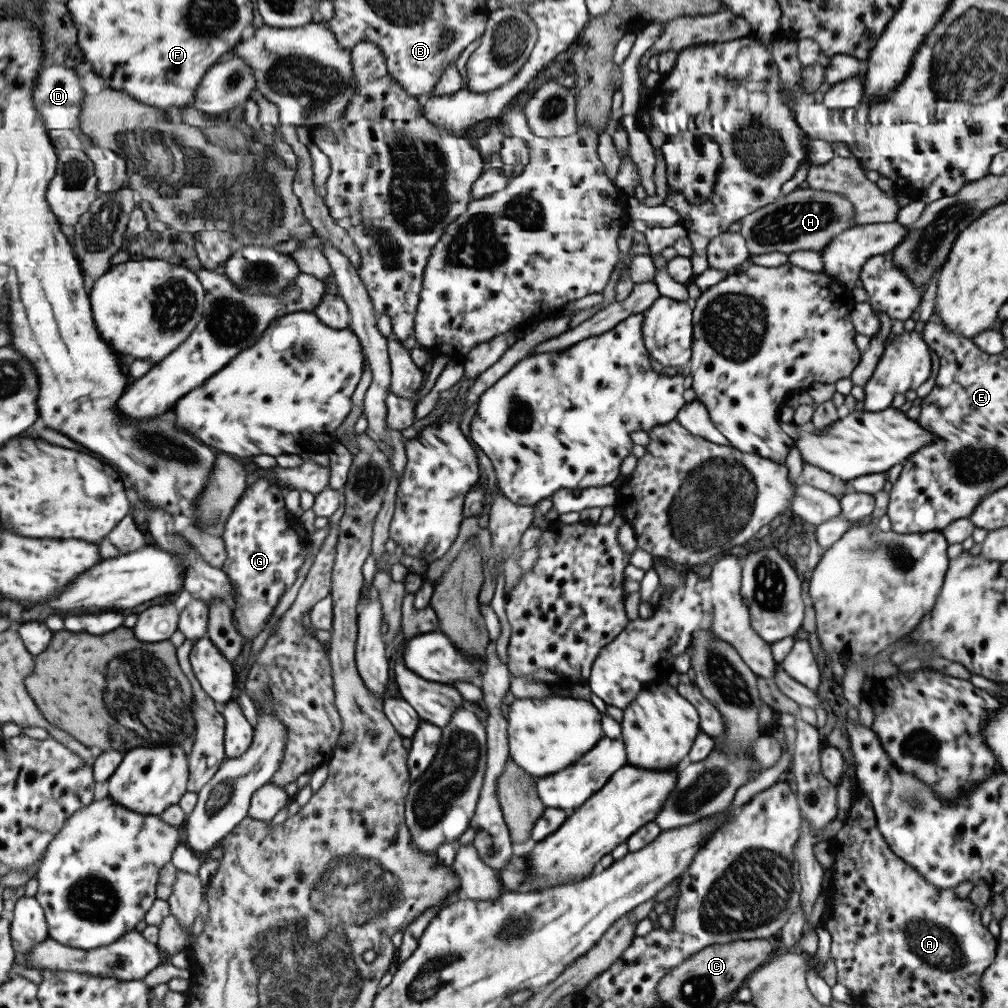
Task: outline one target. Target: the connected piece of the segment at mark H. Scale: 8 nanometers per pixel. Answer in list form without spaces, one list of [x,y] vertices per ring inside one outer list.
[[[805,188],[785,195],[780,193],[773,202],[756,208],[739,220],[738,233],[744,238],[749,255],[765,252],[789,254],[796,250],[820,251],[831,237],[854,225],[854,208],[853,203],[843,195]]]

